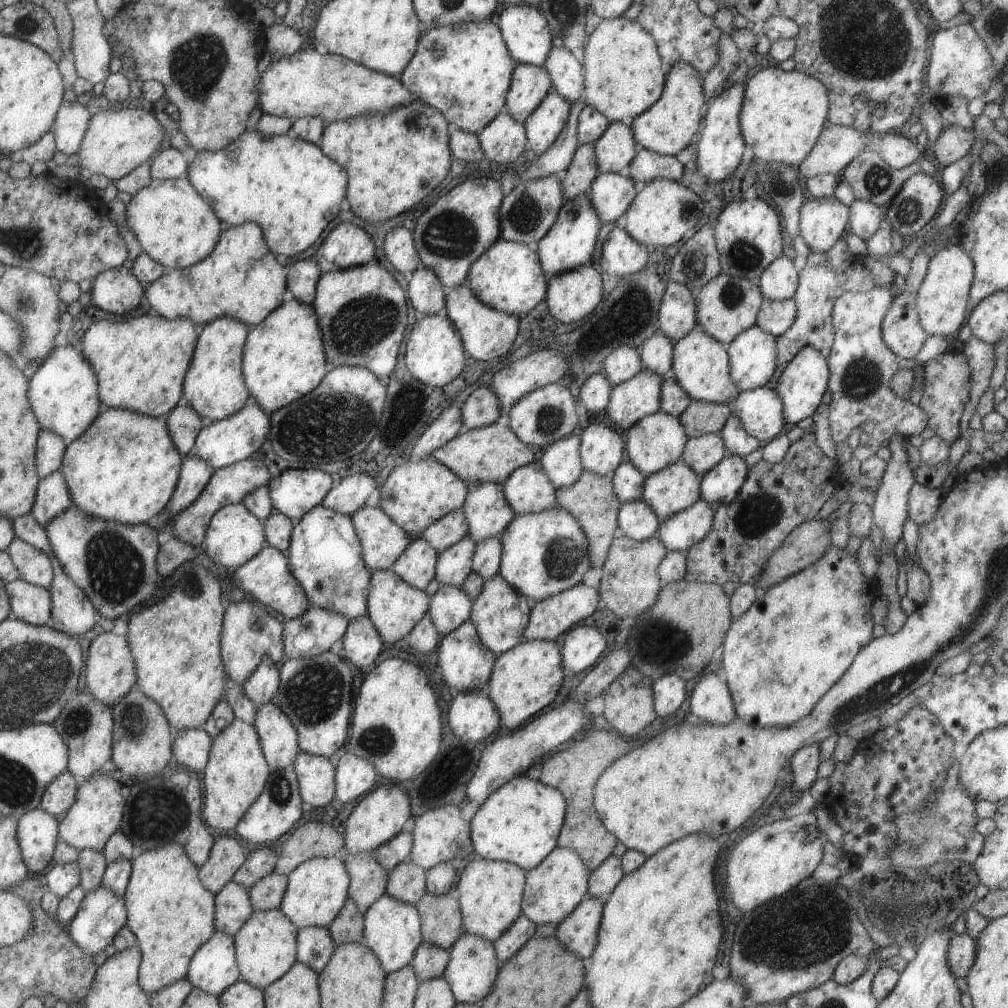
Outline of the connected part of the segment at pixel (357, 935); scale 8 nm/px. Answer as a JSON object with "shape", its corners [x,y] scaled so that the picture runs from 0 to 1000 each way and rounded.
{"shape":[[[346,890],[342,892],[334,909],[323,919],[332,938],[342,936],[362,937],[360,907]]]}

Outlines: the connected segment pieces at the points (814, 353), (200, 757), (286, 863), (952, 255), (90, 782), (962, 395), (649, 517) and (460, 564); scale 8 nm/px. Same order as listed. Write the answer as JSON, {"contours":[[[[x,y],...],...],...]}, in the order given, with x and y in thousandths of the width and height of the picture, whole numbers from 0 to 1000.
{"contours":[[[[795,344],[793,349],[790,349],[789,353],[781,360],[770,380],[769,388],[776,399],[779,419],[790,421],[793,417],[806,413],[809,405],[814,399],[814,393],[819,387],[820,377],[819,355],[807,344]]],[[[200,721],[174,724],[171,730],[171,747],[175,755],[198,769],[206,753],[210,732]]],[[[320,815],[298,816],[279,837],[272,864],[286,868],[296,857],[313,850],[332,850],[341,842],[340,827]]],[[[951,242],[936,245],[923,256],[919,273],[909,292],[911,316],[921,333],[944,336],[957,321],[962,306],[960,290],[965,275],[964,258]]],[[[90,769],[75,782],[72,798],[59,811],[58,833],[73,839],[101,844],[104,834],[118,823],[121,813],[122,790],[120,780],[110,769]]],[[[936,348],[916,360],[917,384],[911,402],[919,411],[920,423],[927,431],[943,440],[952,429],[952,416],[962,391],[962,365],[954,349]]],[[[638,495],[619,498],[614,503],[611,515],[617,530],[631,537],[650,532],[655,519]]],[[[463,531],[435,549],[431,573],[436,579],[457,581],[460,573],[468,566],[470,542],[470,536]]]]}

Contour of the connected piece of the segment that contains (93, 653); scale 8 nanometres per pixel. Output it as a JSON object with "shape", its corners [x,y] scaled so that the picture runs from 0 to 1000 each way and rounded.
{"shape":[[[106,626],[96,630],[88,639],[87,651],[84,653],[84,675],[85,683],[98,696],[112,700],[113,696],[121,691],[128,684],[135,679],[133,655],[128,645],[127,635],[123,630],[116,630]]]}

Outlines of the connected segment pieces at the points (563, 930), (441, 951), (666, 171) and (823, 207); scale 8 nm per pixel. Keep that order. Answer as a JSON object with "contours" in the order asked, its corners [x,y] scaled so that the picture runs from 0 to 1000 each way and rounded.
{"contours":[[[[581,889],[553,917],[551,929],[564,944],[576,950],[587,947],[593,934],[598,894]]],[[[419,933],[412,941],[407,957],[416,974],[437,969],[444,955],[444,950],[444,941]]],[[[633,147],[623,166],[624,175],[632,184],[632,190],[641,181],[651,177],[661,177],[673,182],[678,179],[679,167],[670,154],[655,154],[650,150]]],[[[827,193],[800,197],[793,207],[793,232],[805,249],[818,250],[826,241],[840,231],[841,205],[834,202]]]]}

